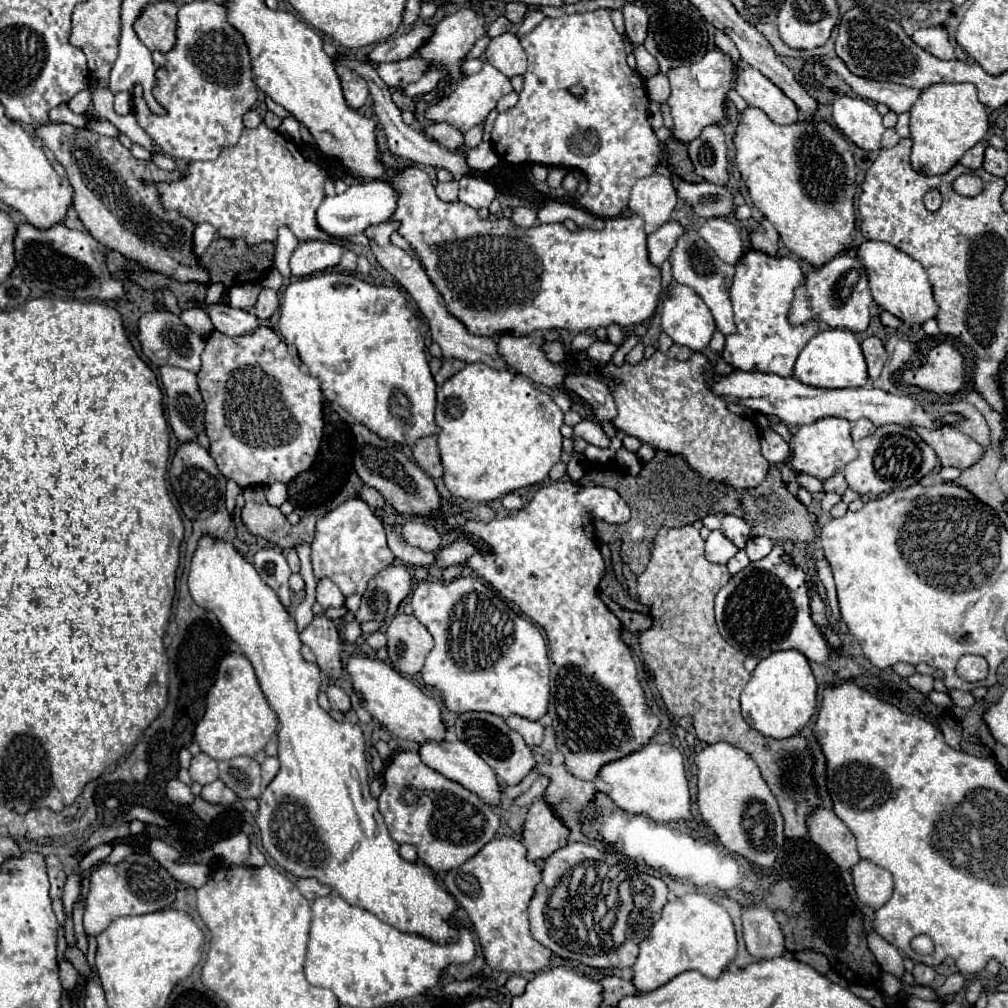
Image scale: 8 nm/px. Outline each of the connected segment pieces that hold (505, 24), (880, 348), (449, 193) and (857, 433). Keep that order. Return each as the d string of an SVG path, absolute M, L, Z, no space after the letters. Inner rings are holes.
M502 15L489 26L487 35L490 38L494 38L498 35L508 32L513 25L513 23L511 23L504 15Z
M868 337L868 339L862 341L862 351L864 351L866 363L868 363L868 375L874 381L880 375L882 365L886 361L884 345L882 345L882 341L878 337Z
M450 181L450 183L436 183L436 195L442 201L456 201L458 199L458 181Z
M860 419L860 421L856 421L856 423L852 425L852 439L854 439L854 441L860 441L860 439L864 439L866 435L872 435L874 429L876 429L876 427L874 427L868 419Z

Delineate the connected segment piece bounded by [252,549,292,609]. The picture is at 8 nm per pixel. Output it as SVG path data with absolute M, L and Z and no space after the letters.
M260 549L254 555L254 567L258 571L258 575L276 591L280 603L290 609L290 587L288 587L288 579L292 575L284 555L276 549Z

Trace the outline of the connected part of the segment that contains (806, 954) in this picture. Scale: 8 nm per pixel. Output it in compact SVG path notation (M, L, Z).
M800 951L800 953L796 953L794 955L798 961L802 961L802 963L806 963L806 965L810 965L812 969L816 969L818 973L822 973L822 975L826 975L828 973L828 969L830 969L830 965L828 965L828 959L824 957L824 955L820 955L820 953L810 953L810 951Z

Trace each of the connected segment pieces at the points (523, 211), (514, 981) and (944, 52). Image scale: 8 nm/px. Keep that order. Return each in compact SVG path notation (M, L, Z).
M519 206L514 209L512 217L510 217L518 227L532 227L537 223L536 211L532 208Z
M514 975L514 977L506 983L506 989L510 991L514 997L518 997L518 995L522 995L522 993L524 993L526 983L528 983L528 979L526 979L526 977L522 977L522 975Z
M928 27L928 29L916 29L912 33L912 41L932 53L938 59L954 59L954 47L950 45L948 31L944 27Z

